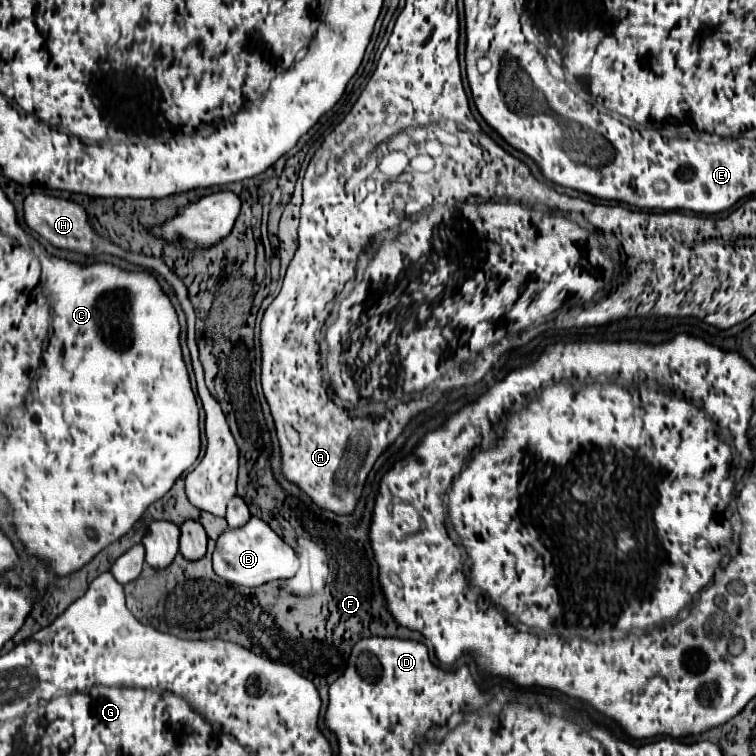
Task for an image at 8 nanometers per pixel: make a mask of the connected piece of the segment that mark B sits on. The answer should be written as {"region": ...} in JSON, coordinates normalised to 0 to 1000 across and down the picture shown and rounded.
{"region":[[[331,685],[331,690],[323,698],[299,701],[291,709],[283,730],[283,757],[304,772],[317,772],[328,778],[347,775],[357,767],[386,765],[394,757],[394,751],[397,741],[392,728],[381,722],[370,709],[365,709],[362,701],[344,685]]]}

